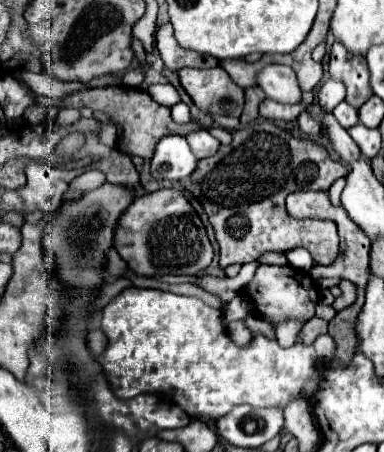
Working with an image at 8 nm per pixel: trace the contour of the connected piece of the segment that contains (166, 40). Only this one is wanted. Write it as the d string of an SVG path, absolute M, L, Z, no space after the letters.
M167 23L167 25L157 29L155 41L157 41L157 51L159 51L159 55L161 55L161 59L163 59L167 69L179 71L183 67L197 67L197 69L207 67L207 57L205 55L201 55L197 51L183 49L177 43L171 23Z

